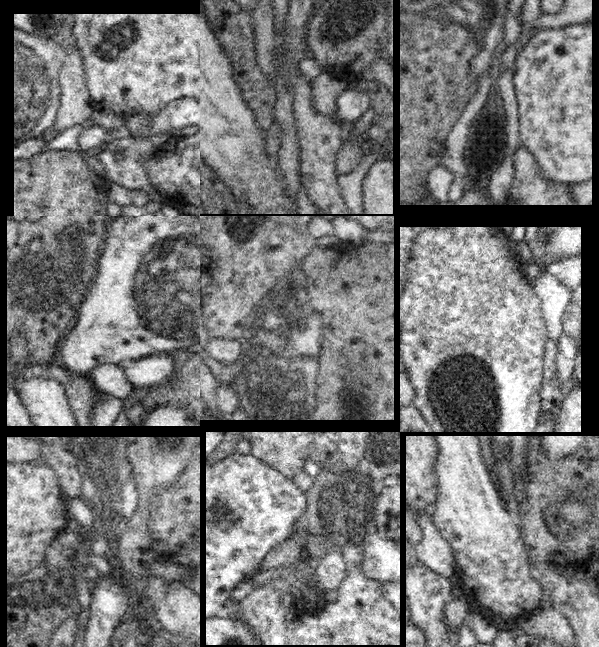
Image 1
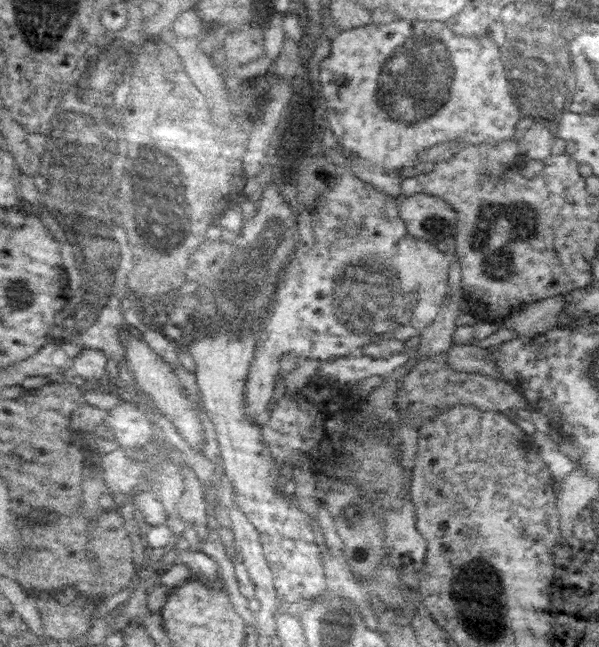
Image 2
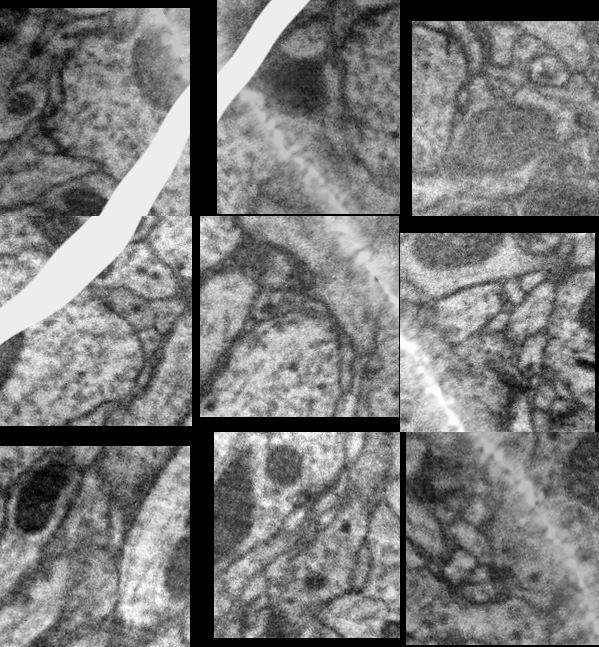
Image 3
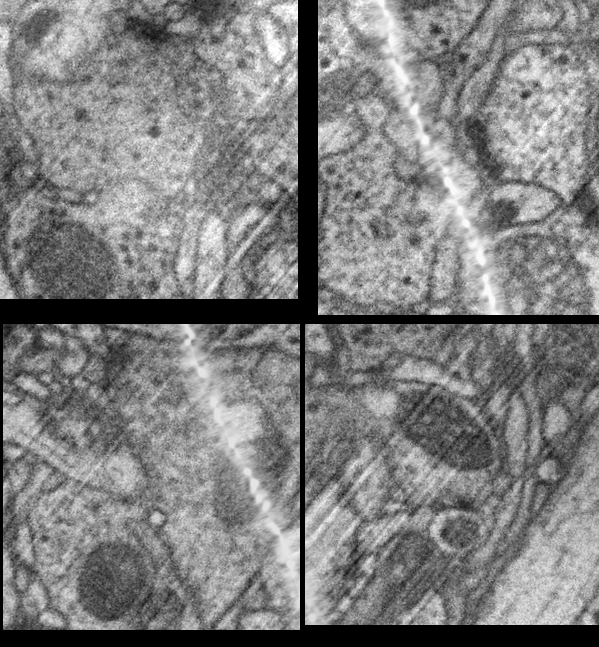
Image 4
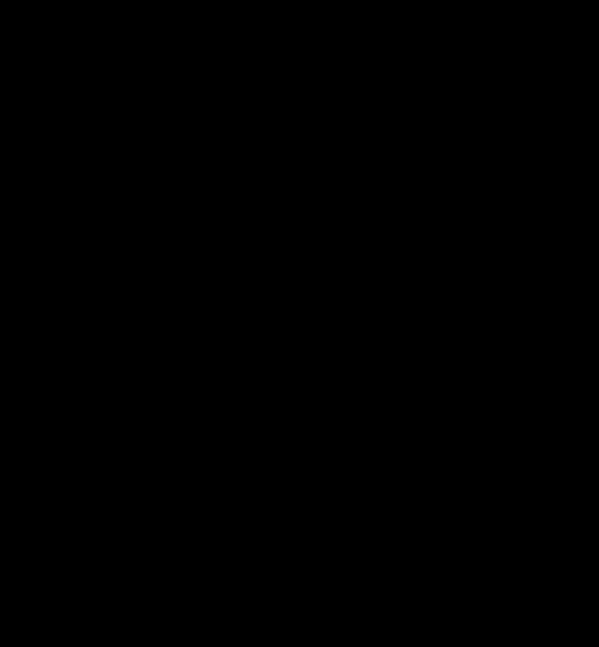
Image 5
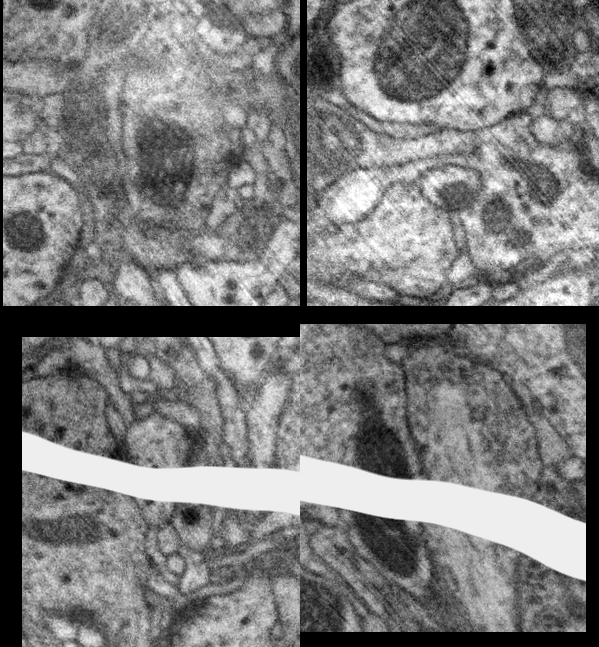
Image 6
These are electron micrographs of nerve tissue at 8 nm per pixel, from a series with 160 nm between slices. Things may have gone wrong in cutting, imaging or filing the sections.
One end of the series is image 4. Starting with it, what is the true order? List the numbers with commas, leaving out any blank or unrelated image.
4, 1, 2, 6, 3

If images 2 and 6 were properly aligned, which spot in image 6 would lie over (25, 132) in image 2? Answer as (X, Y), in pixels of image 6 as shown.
(31, 95)

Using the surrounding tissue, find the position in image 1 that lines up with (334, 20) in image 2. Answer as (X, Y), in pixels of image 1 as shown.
(526, 9)

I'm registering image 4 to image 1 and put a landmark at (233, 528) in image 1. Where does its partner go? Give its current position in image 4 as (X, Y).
(492, 98)

